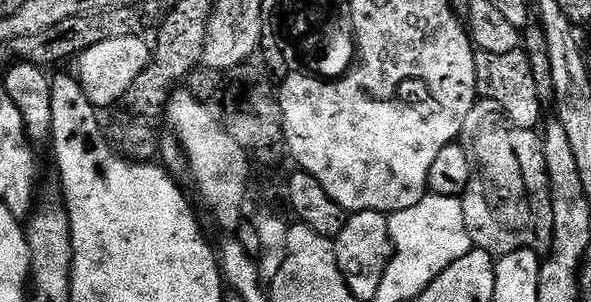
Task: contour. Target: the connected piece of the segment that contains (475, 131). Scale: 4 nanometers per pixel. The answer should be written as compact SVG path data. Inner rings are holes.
M480 98L464 117L458 141L468 153L468 159L472 161L470 184L466 188L462 201L466 232L470 236L473 247L485 250L493 256L519 250L537 252L551 250L554 236L554 204L550 180L546 172L543 137L536 130L518 128L518 124L514 124L514 120L510 120L510 116L502 112L501 106L494 104L494 100Z

